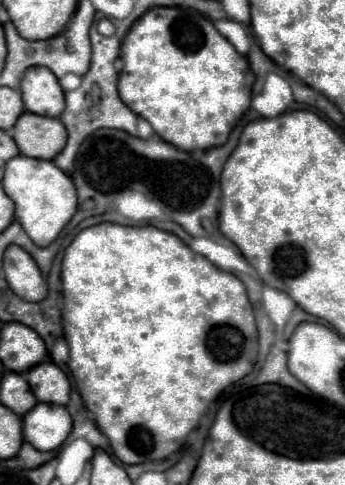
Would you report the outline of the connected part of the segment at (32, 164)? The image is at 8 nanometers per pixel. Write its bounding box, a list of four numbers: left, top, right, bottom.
[1,156,77,248]

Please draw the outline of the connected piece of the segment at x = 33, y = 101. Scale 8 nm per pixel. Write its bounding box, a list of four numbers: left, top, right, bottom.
[21,66,65,118]

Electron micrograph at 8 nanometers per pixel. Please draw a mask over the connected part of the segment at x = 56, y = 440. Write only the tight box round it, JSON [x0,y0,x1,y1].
[23,404,73,452]

